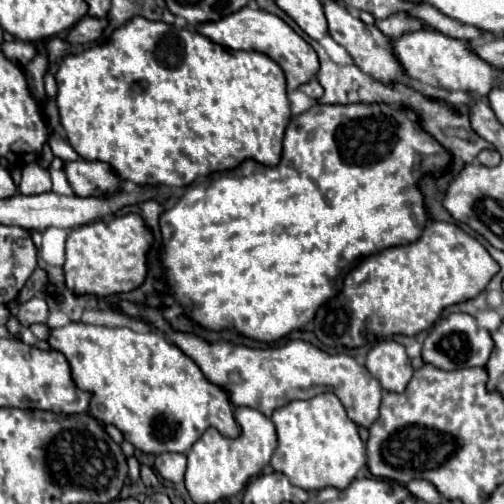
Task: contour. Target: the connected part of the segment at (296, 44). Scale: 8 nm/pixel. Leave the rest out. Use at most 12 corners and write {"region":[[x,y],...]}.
{"region":[[244,6],[196,32],[256,50],[284,70],[290,92],[318,58],[284,20]]}

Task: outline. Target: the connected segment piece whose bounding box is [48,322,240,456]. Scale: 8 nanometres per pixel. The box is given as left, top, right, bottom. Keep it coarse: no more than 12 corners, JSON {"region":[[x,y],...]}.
{"region":[[70,322],[90,414],[134,448],[188,452],[240,428],[228,394],[156,330]]}

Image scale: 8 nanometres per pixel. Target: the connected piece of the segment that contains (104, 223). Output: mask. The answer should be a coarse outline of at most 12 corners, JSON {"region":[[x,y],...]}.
{"region":[[140,214],[66,238],[66,284],[112,296],[144,284],[152,230]]}

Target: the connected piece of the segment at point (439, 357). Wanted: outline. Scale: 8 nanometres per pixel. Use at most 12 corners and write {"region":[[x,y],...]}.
{"region":[[450,314],[426,336],[424,362],[484,366],[492,338],[470,314]]}

